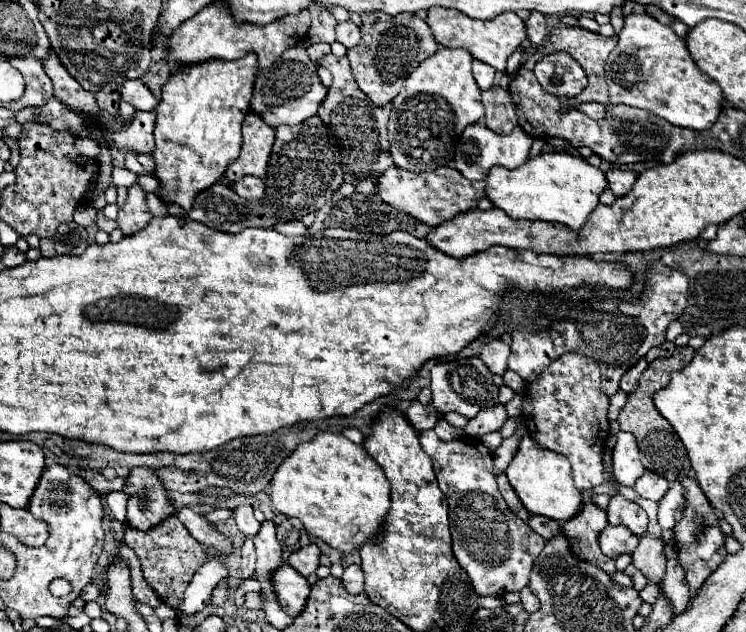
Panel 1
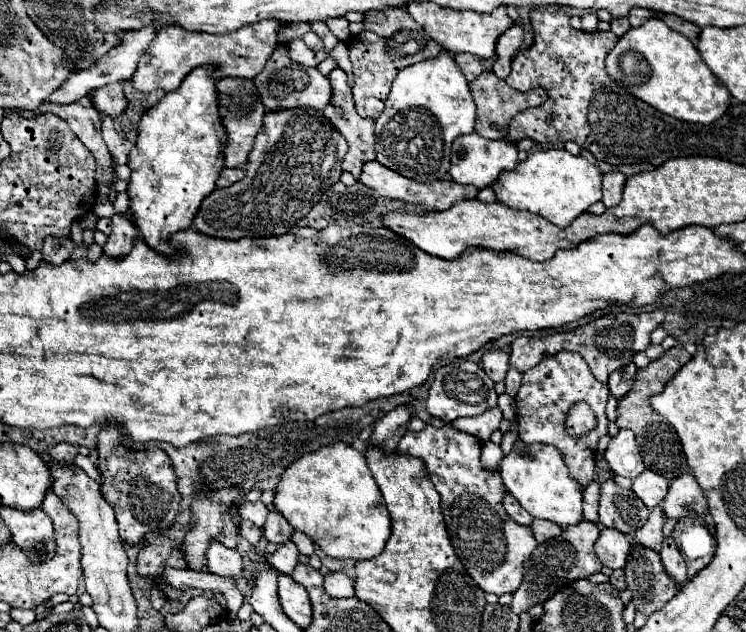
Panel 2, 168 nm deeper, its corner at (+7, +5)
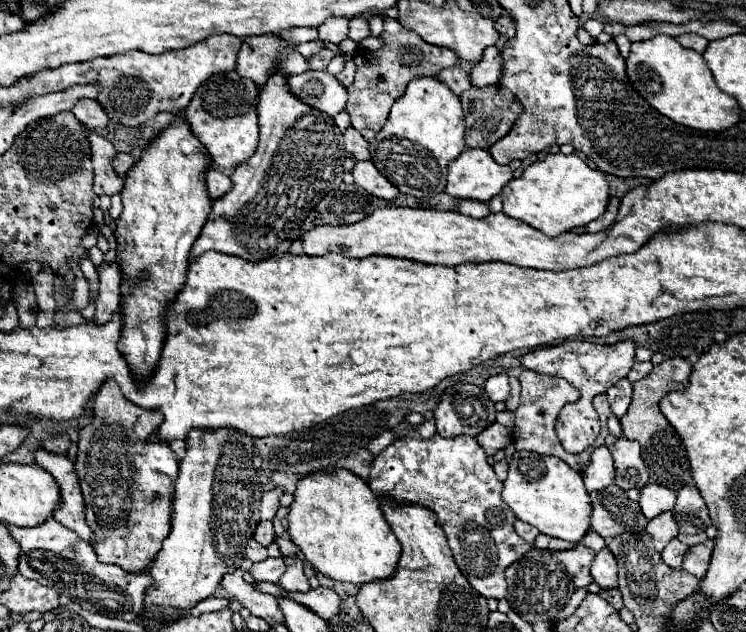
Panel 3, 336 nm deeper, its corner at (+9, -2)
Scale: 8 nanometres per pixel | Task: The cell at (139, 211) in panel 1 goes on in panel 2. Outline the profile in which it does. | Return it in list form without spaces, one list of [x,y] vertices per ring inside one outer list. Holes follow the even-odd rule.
[[[114,215],[112,217],[112,235],[108,237],[108,243],[102,247],[102,253],[108,257],[124,257],[132,251],[134,241],[138,237],[138,229],[134,227],[132,219]]]

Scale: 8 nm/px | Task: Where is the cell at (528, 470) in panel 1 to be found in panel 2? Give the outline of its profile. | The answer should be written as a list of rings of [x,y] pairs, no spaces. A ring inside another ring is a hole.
[[[516,441],[512,453],[506,455],[500,463],[500,473],[506,491],[532,515],[538,519],[552,521],[562,529],[570,525],[578,525],[582,521],[582,487],[570,475],[562,451],[554,445],[532,443],[526,445]]]

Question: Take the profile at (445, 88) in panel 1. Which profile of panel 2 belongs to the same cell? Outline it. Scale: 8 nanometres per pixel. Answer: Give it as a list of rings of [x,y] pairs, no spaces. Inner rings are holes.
[[[440,53],[434,59],[402,69],[392,83],[386,107],[376,125],[376,161],[400,175],[430,183],[448,177],[450,147],[460,135],[474,131],[476,109],[468,81],[454,65],[452,55]]]

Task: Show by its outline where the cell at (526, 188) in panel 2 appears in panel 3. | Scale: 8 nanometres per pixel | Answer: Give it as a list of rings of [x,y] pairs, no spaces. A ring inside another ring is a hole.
[[[562,152],[548,154],[544,160],[530,164],[522,178],[514,178],[502,188],[500,196],[504,214],[522,220],[552,238],[596,220],[606,210],[610,200],[608,182],[602,172],[592,170],[576,154],[564,156]]]

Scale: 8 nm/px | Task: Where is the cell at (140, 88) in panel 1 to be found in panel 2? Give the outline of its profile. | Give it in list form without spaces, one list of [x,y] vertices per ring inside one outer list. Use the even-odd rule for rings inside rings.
[[[110,83],[104,87],[98,87],[90,93],[92,105],[102,113],[116,117],[126,109],[126,97],[122,91],[122,83]]]

